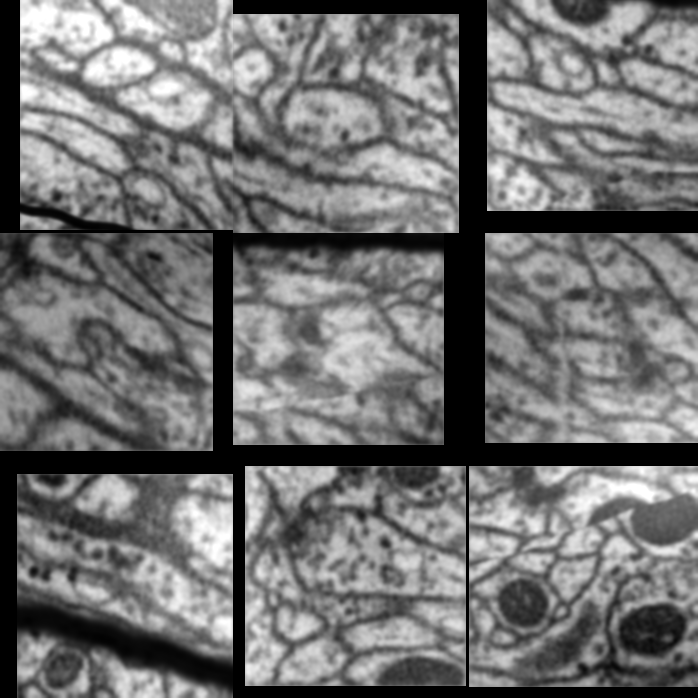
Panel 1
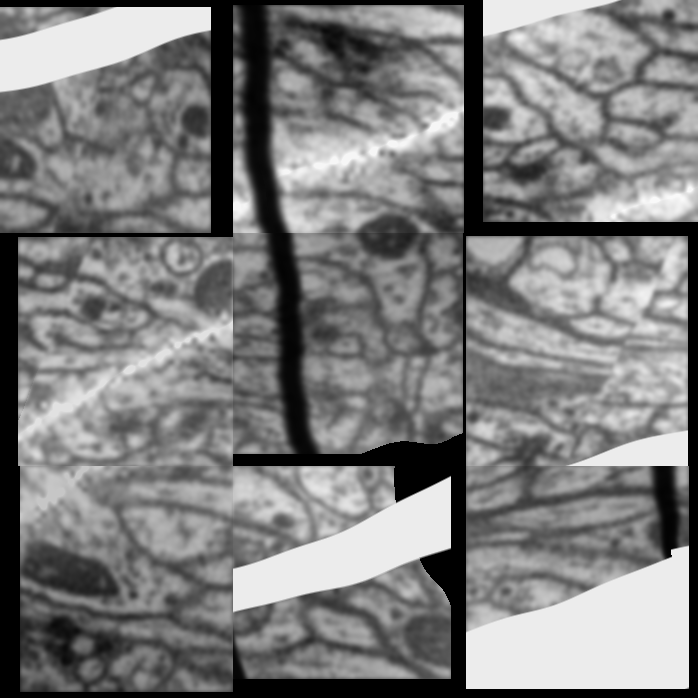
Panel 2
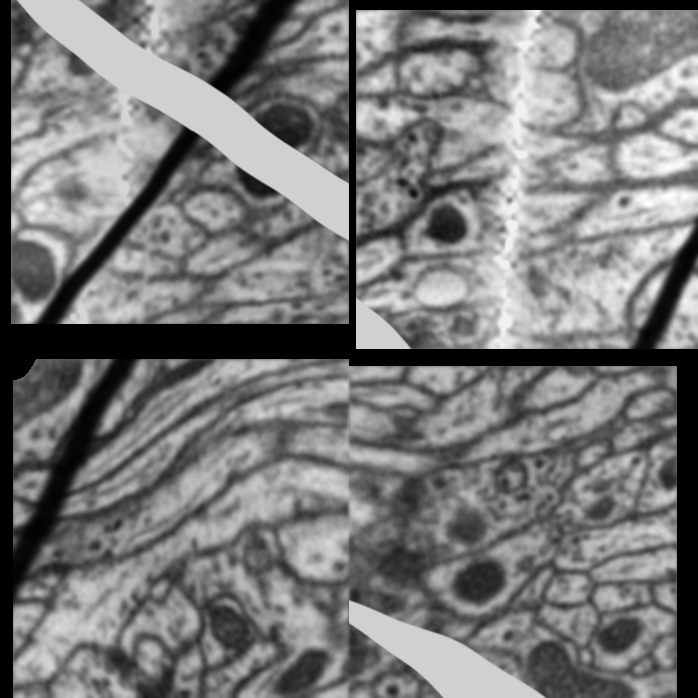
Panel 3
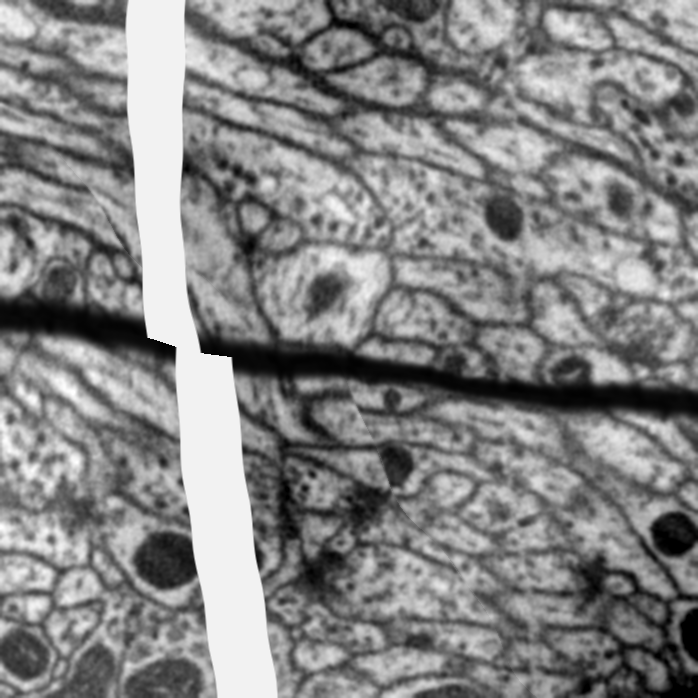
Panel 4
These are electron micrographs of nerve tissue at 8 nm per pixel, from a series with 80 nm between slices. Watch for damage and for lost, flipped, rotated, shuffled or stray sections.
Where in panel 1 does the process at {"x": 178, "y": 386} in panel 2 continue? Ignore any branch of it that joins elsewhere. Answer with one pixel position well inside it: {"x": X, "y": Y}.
{"x": 570, "y": 577}

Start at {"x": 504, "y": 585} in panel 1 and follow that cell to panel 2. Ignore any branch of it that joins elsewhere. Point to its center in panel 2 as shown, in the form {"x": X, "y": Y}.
{"x": 90, "y": 437}

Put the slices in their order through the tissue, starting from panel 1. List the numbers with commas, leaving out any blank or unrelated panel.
1, 4, 3, 2

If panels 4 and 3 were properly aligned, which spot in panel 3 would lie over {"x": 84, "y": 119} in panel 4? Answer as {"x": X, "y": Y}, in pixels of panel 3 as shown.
{"x": 162, "y": 485}

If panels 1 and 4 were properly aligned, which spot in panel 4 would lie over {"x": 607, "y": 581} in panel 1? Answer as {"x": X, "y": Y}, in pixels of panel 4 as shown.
{"x": 108, "y": 632}

